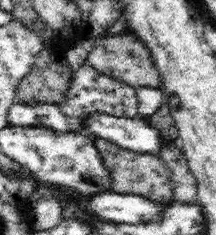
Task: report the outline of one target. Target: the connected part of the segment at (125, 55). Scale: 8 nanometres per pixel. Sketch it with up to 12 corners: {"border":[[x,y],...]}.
{"border":[[131,33],[99,38],[86,63],[134,89],[162,89],[149,49]]}

